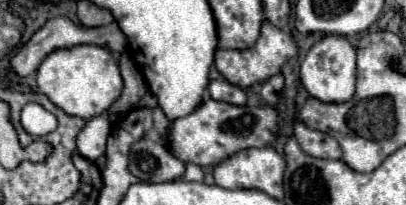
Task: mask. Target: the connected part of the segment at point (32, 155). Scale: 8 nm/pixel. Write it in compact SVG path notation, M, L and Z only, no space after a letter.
M32 141L28 145L28 159L34 163L44 161L48 155L52 155L52 145L44 143L44 141Z

